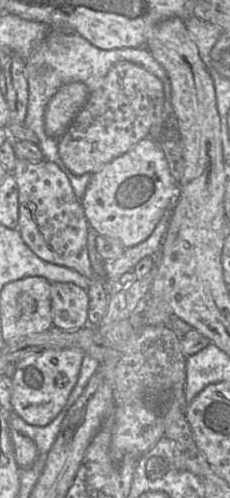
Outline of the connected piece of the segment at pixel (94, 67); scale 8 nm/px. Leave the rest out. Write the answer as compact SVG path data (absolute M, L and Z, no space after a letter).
M52 30L39 47L26 59L28 104L24 124L36 134L39 140L37 145L41 149L45 159L55 163L65 173L72 188L72 177L75 175L64 165L59 156L58 140L50 137L45 130L44 115L46 106L63 85L71 82L82 82L88 87L90 92L95 91L103 83L110 68L120 61L129 61L139 65L161 80L165 95L164 121L168 116L172 116L170 81L164 68L145 47L125 47L105 50L95 47L85 38L73 31Z

